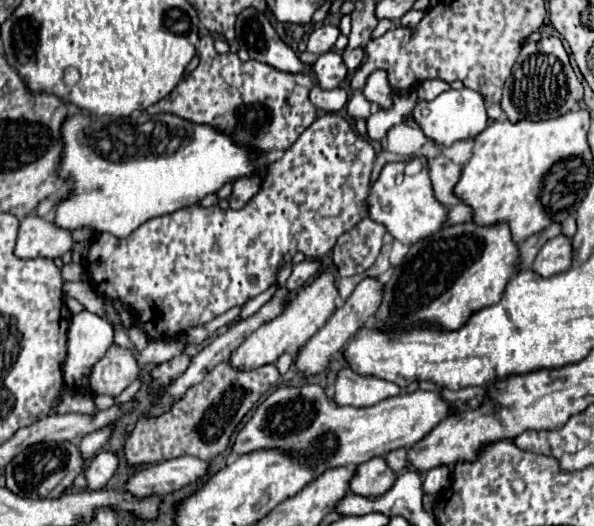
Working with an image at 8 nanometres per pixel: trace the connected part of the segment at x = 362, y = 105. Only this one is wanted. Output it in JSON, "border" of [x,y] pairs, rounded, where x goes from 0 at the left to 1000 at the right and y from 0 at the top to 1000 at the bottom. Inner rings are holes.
{"border":[[[599,173],[599,177],[589,184],[589,192],[582,196],[582,211],[586,211],[586,219],[589,219],[593,226],[606,226],[606,222],[620,226],[620,222],[623,222],[623,192],[613,188],[613,181],[609,181],[606,173]]]}

